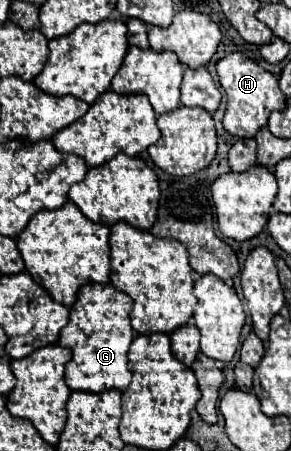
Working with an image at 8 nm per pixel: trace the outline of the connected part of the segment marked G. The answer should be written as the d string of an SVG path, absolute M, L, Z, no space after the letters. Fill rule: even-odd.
M86 284L78 290L78 298L74 306L70 308L70 322L60 330L60 346L66 346L72 350L72 360L66 364L64 380L70 390L82 390L82 392L104 392L110 388L126 390L126 386L132 380L132 374L128 370L128 348L134 338L134 330L130 326L130 310L132 310L132 298L116 290L112 284Z

